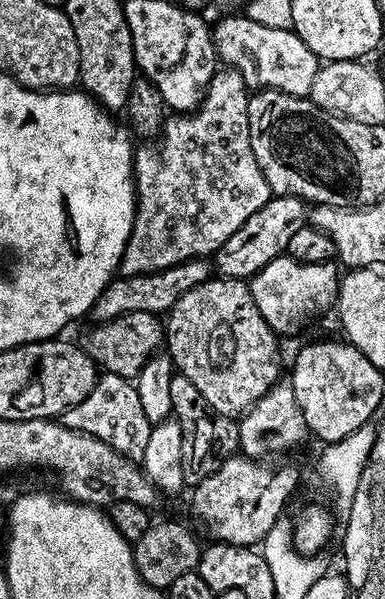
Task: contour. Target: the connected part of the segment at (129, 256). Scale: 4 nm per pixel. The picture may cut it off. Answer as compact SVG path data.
M236 74L214 75L205 97L194 112L173 114L161 125L156 142L141 142L133 153L133 190L135 207L131 234L125 243L119 265L120 275L138 276L162 272L188 260L212 257L214 252L269 200L267 178L255 162L249 133L250 89Z

